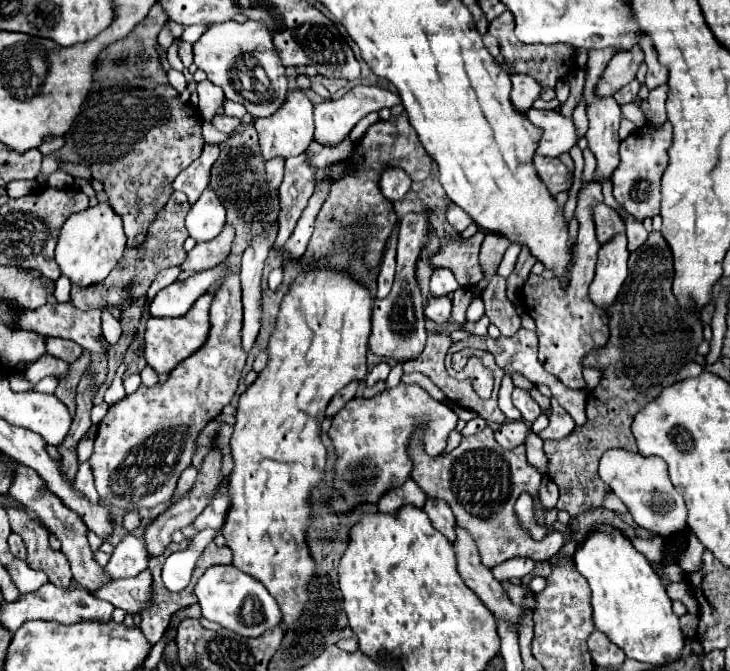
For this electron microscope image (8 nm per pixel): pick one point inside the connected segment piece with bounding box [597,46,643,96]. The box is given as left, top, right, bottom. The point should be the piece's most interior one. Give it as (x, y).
(621, 70)

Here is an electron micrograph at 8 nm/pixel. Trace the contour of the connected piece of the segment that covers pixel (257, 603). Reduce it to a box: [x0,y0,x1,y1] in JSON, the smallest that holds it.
[195,564,281,636]

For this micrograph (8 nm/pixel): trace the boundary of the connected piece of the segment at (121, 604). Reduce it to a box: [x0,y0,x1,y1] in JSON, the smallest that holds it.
[93,570,151,614]

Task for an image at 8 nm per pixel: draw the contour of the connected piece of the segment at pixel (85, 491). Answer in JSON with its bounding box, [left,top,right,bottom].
[73,462,101,504]

